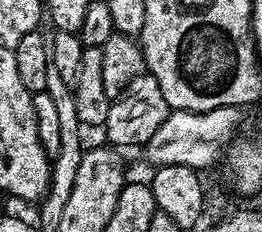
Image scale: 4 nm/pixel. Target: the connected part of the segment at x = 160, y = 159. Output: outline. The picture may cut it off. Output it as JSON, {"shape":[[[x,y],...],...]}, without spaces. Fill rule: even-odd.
{"shape":[[[239,107],[215,108],[205,112],[169,111],[166,122],[158,126],[158,134],[150,138],[146,146],[148,160],[152,166],[190,166],[197,170],[205,170],[211,164],[219,165],[229,144],[237,139],[236,131],[240,128]]]}

